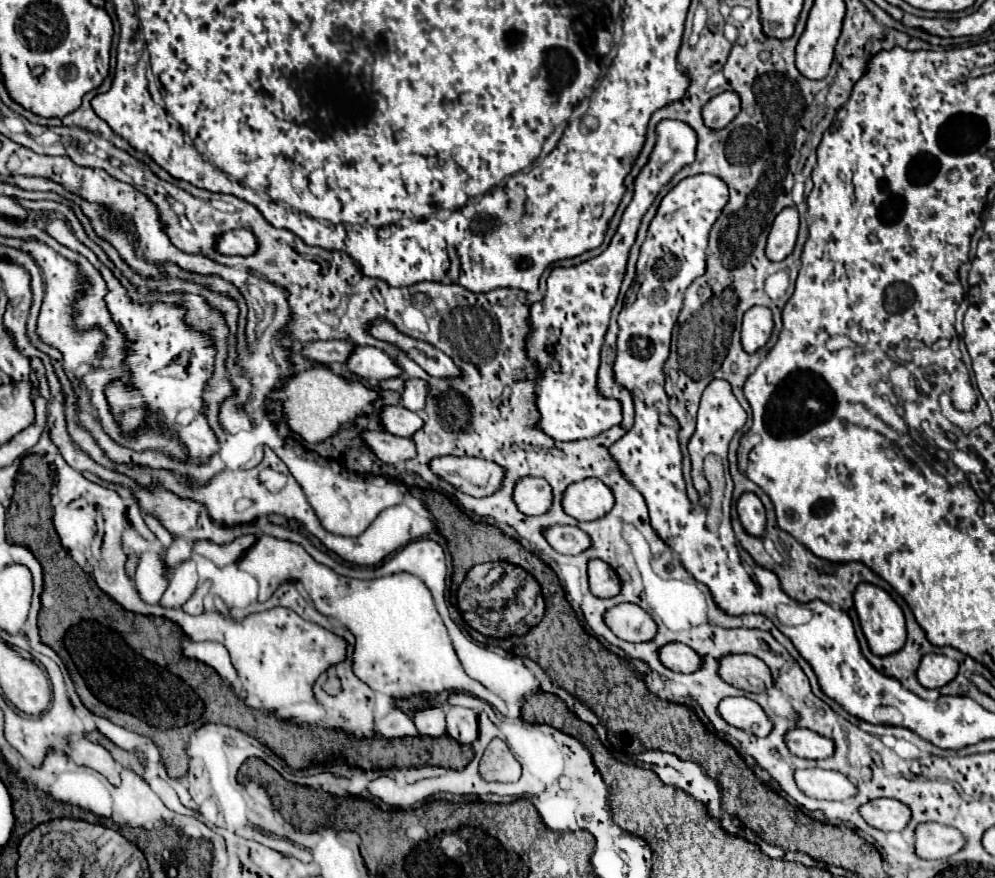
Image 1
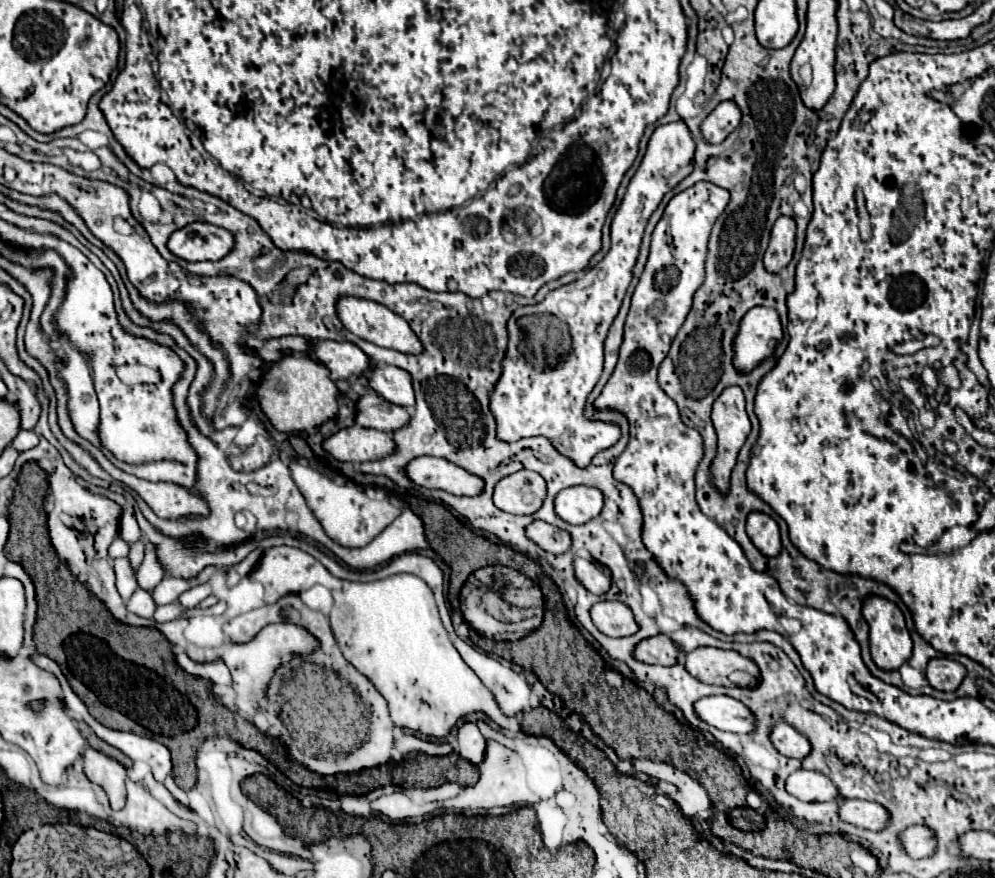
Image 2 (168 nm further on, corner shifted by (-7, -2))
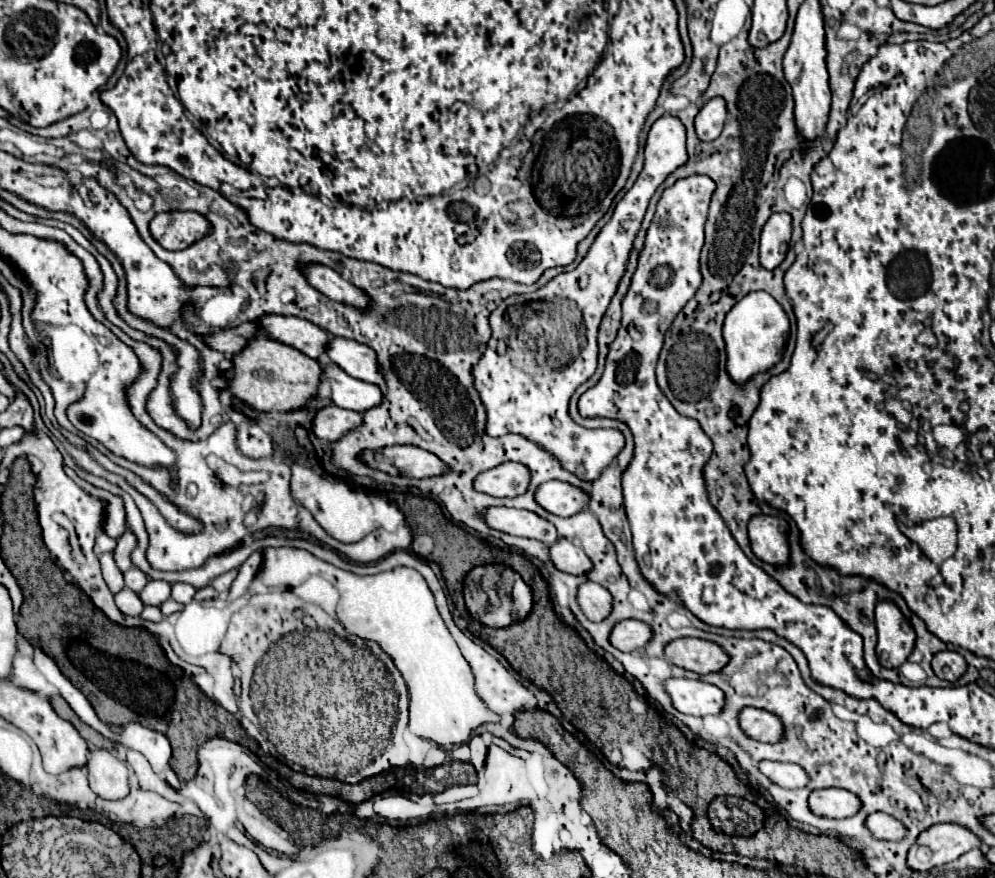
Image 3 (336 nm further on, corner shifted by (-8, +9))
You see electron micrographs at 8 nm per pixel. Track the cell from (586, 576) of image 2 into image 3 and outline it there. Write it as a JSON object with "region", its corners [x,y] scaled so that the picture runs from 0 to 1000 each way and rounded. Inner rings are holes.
{"region":[[[566,612],[560,614],[552,623],[552,634],[554,634],[556,644],[566,653],[586,655],[586,653],[590,653],[594,648],[594,639],[590,637],[590,632],[586,632],[584,623],[578,623],[576,618],[572,618]]]}

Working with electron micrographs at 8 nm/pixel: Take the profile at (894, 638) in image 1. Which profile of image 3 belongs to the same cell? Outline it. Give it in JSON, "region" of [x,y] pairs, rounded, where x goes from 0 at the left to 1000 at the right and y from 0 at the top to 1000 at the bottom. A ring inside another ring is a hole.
{"region":[[[891,685],[879,691],[881,712],[881,751],[891,762],[902,762],[914,748],[920,737],[920,719],[906,696]]]}

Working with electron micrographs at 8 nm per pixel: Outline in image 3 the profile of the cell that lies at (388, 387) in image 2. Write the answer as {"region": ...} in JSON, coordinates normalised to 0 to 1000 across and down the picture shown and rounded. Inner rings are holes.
{"region":[[[331,384],[327,400],[349,427],[385,441],[385,427],[381,427],[381,416],[377,413],[377,400],[369,393],[347,384]]]}

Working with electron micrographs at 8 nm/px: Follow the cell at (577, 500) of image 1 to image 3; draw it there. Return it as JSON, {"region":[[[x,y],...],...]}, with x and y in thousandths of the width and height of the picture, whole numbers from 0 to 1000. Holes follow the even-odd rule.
{"region":[[[550,548],[540,555],[538,571],[556,587],[574,589],[590,577],[592,564],[566,548]]]}

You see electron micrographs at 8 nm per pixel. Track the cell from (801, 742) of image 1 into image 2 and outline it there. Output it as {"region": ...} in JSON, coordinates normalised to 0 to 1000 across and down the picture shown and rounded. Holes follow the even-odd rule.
{"region":[[[784,822],[778,827],[776,836],[774,836],[780,854],[788,861],[794,861],[794,863],[810,863],[814,856],[816,856],[816,850],[812,845],[812,841],[808,836],[804,836],[802,831],[798,831],[794,825],[790,822]]]}

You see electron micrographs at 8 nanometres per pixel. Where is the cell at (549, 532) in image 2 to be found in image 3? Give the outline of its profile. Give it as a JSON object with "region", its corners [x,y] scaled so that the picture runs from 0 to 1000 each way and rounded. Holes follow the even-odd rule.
{"region":[[[489,577],[481,584],[481,589],[493,600],[504,607],[522,609],[540,614],[548,621],[558,618],[560,605],[554,596],[548,591],[542,591],[542,587],[528,582],[528,580],[512,580],[512,577]]]}

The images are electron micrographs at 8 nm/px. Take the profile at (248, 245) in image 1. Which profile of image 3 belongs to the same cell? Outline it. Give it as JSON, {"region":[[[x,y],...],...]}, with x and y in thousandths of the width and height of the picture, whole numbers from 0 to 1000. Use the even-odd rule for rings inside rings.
{"region":[[[194,240],[158,243],[150,254],[150,263],[162,281],[180,286],[196,277],[200,268],[208,268],[208,249]]]}

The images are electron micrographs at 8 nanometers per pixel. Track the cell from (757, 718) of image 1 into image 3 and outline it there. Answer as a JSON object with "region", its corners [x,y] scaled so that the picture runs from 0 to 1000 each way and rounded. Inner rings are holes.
{"region":[[[668,773],[666,776],[676,805],[690,814],[721,814],[727,808],[727,787],[715,778],[698,773]]]}

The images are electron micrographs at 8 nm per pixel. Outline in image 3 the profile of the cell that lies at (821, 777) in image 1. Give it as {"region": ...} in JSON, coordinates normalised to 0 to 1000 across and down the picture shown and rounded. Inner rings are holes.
{"region":[[[763,867],[763,878],[775,887],[779,894],[789,899],[803,899],[811,894],[811,880],[807,874],[799,869],[777,869],[777,867]]]}

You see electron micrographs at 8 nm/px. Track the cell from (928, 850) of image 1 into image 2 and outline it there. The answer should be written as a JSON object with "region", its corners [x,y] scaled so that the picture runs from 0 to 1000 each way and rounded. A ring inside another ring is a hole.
{"region":[[[915,941],[907,950],[907,964],[917,977],[933,977],[941,970],[941,950],[933,941]]]}

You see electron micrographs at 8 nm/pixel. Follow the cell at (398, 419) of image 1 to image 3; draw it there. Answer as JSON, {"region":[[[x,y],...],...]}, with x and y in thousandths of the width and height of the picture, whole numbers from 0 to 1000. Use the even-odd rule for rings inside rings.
{"region":[[[329,413],[325,418],[325,432],[331,436],[333,454],[339,464],[353,468],[369,468],[369,464],[377,464],[381,461],[381,454],[385,454],[385,448],[379,438],[357,432],[335,413]]]}

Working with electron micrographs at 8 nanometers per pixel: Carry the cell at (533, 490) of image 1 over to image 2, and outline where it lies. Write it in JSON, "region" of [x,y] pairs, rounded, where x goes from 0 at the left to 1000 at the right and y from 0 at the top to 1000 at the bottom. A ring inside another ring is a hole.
{"region":[[[517,538],[496,556],[496,574],[513,585],[537,585],[549,567],[549,547],[535,538]]]}

